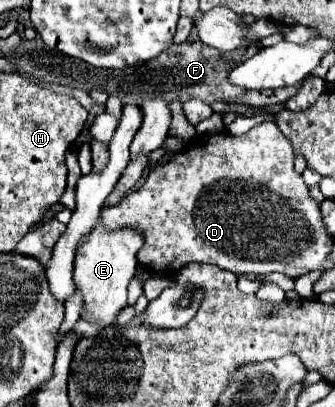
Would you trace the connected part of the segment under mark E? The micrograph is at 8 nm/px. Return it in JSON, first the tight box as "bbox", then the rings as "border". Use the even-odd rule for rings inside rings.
{"bbox":[75,221,145,325],"border":[[[101,221],[95,223],[87,241],[75,251],[75,285],[85,299],[81,317],[103,325],[115,321],[115,315],[127,305],[127,285],[135,275],[137,251],[143,247],[143,241],[145,237],[137,229],[107,229]]]}

